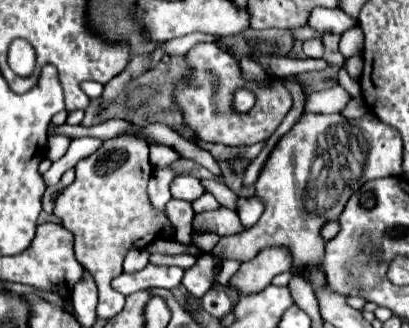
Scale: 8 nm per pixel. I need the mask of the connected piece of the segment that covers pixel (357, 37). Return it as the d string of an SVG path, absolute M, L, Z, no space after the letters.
M359 26L343 33L339 42L339 50L347 60L354 54L362 52L364 46L364 33Z

